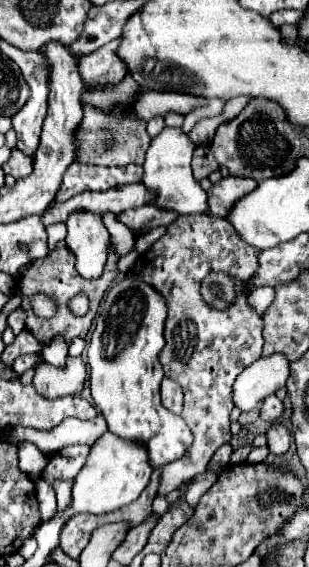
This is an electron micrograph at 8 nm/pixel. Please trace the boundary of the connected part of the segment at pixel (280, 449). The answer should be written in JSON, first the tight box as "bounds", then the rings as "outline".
{"bounds":[266,423,290,455],"outline":[[[274,423],[266,431],[266,439],[268,439],[270,453],[274,453],[274,455],[284,455],[290,447],[290,431],[282,423]]]}

